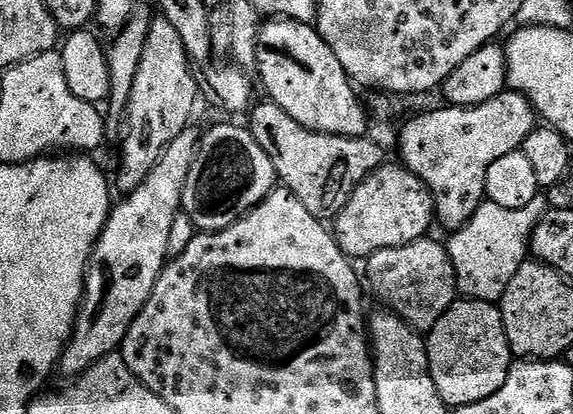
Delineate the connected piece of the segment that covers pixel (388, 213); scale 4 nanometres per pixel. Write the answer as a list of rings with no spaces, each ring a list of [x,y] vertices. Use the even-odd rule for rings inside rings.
[[[396,161],[385,162],[346,201],[346,209],[334,220],[336,244],[353,261],[367,261],[382,249],[398,249],[425,238],[434,227],[436,206],[428,186],[410,169]]]

